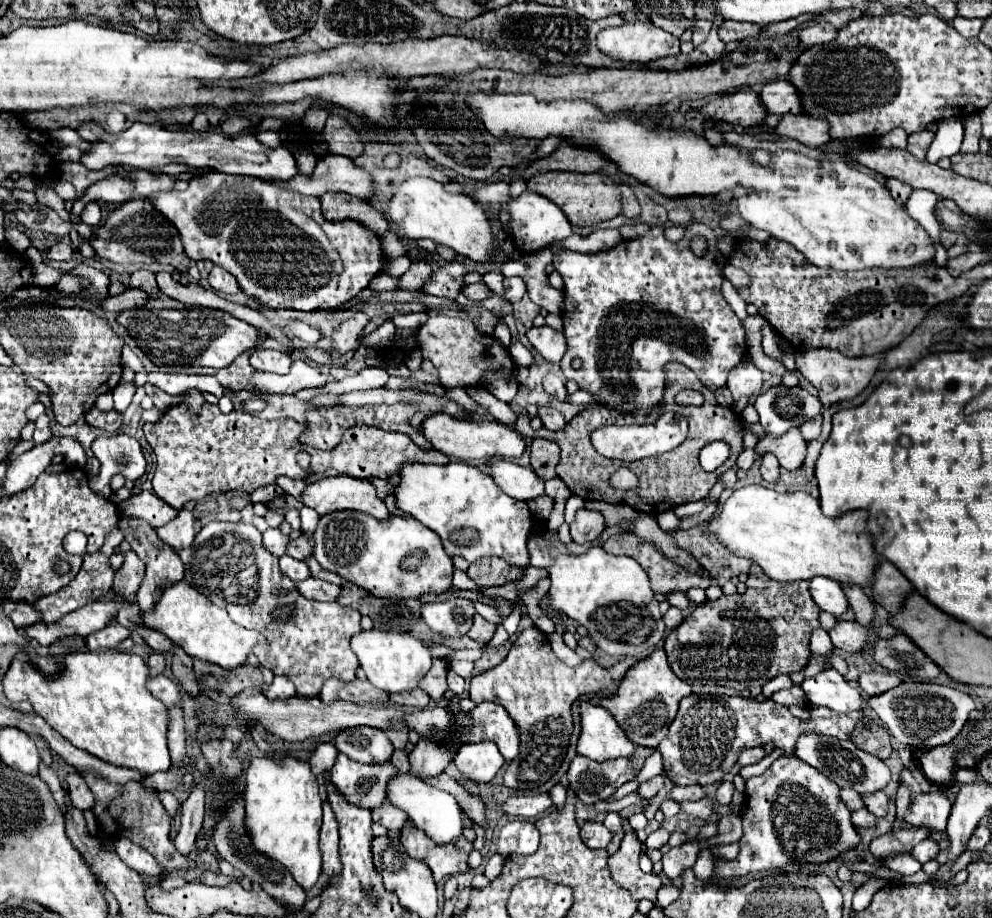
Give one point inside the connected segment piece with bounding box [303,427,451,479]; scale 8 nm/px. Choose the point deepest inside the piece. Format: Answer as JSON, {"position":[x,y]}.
{"position":[365,452]}

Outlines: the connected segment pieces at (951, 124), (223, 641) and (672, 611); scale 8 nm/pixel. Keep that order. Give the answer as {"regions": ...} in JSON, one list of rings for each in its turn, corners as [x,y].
{"regions":[[[[959,119],[939,121],[939,129],[929,147],[929,155],[926,155],[926,160],[937,164],[941,157],[955,155],[955,145],[961,145],[961,141],[963,141],[963,125]]],[[[177,581],[173,585],[167,585],[163,589],[161,601],[155,603],[153,609],[139,613],[139,617],[133,619],[137,625],[145,627],[155,627],[157,631],[167,633],[167,637],[179,645],[187,655],[205,659],[209,663],[217,663],[225,669],[233,669],[237,665],[243,665],[247,661],[247,655],[251,649],[259,643],[265,641],[265,637],[255,631],[255,629],[245,629],[231,621],[225,609],[213,605],[205,595],[201,595],[195,587],[191,587],[185,581]]],[[[669,607],[669,611],[663,615],[663,623],[667,629],[675,629],[683,621],[683,613],[677,607]]]]}

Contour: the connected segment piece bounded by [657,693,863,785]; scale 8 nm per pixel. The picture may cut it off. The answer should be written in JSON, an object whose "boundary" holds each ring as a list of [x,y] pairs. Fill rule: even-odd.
{"boundary":[[[691,693],[679,703],[679,711],[669,727],[669,735],[657,747],[657,751],[663,755],[665,775],[675,785],[711,785],[721,781],[723,775],[731,771],[731,767],[737,763],[737,755],[741,755],[743,749],[763,747],[771,741],[775,747],[781,747],[787,755],[791,755],[799,735],[805,731],[849,739],[849,733],[857,727],[863,713],[853,711],[841,715],[823,707],[809,707],[809,711],[811,721],[799,721],[785,705],[777,705],[773,699],[759,703],[745,697],[701,697],[699,693]],[[717,715],[721,717],[717,719]]]}

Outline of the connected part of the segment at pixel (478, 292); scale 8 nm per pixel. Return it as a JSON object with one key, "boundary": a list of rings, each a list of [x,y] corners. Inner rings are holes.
{"boundary":[[[479,281],[475,285],[465,285],[463,287],[463,295],[473,299],[473,301],[483,301],[483,299],[489,299],[493,295],[493,291],[483,281]]]}

